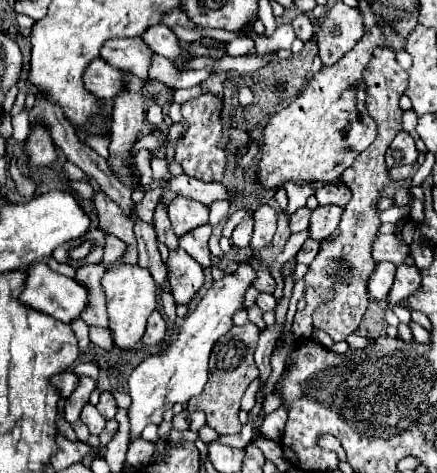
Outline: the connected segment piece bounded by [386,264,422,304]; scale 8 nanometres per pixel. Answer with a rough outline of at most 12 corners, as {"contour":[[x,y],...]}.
{"contour":[[400,264],[388,304],[400,304],[420,282],[416,266]]}

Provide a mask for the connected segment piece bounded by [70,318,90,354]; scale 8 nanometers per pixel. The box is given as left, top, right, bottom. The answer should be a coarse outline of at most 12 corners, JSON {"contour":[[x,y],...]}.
{"contour":[[82,318],[72,320],[70,326],[78,338],[80,352],[88,350],[88,326]]}

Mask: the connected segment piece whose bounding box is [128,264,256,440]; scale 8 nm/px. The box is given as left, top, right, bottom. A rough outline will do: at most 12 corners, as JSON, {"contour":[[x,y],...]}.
{"contour":[[256,272],[216,280],[128,378],[130,440],[204,390]]}

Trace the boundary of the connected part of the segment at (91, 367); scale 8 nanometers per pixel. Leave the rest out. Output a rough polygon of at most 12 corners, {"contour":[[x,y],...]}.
{"contour":[[91,362],[78,364],[73,372],[98,382],[98,367]]}

